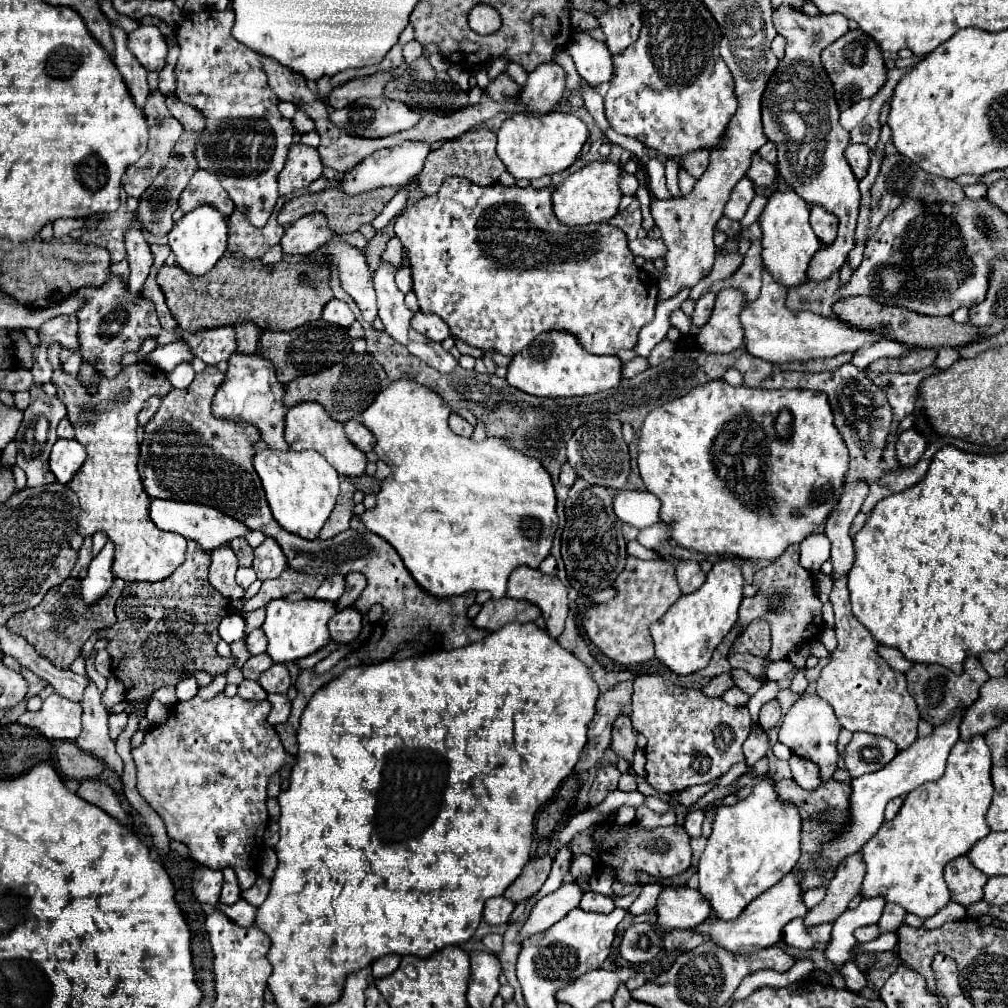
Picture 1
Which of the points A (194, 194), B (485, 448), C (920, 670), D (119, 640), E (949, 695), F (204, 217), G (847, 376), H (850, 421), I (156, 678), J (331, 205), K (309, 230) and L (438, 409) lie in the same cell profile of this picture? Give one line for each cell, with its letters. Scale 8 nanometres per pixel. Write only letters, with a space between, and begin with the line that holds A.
A
B L
C E
D I
F
G H
J
K

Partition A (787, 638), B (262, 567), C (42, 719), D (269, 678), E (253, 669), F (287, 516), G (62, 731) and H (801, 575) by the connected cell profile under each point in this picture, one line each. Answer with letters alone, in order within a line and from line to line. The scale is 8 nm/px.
A H
B
C G
D
E
F

